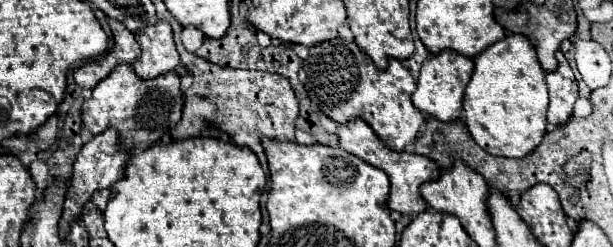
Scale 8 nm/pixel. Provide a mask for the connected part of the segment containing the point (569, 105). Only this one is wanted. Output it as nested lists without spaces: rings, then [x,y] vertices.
[[[562,51],[556,53],[556,59],[558,69],[554,73],[546,73],[546,85],[550,93],[550,105],[546,117],[548,123],[552,125],[564,125],[572,117],[574,101],[578,99],[578,83]]]

